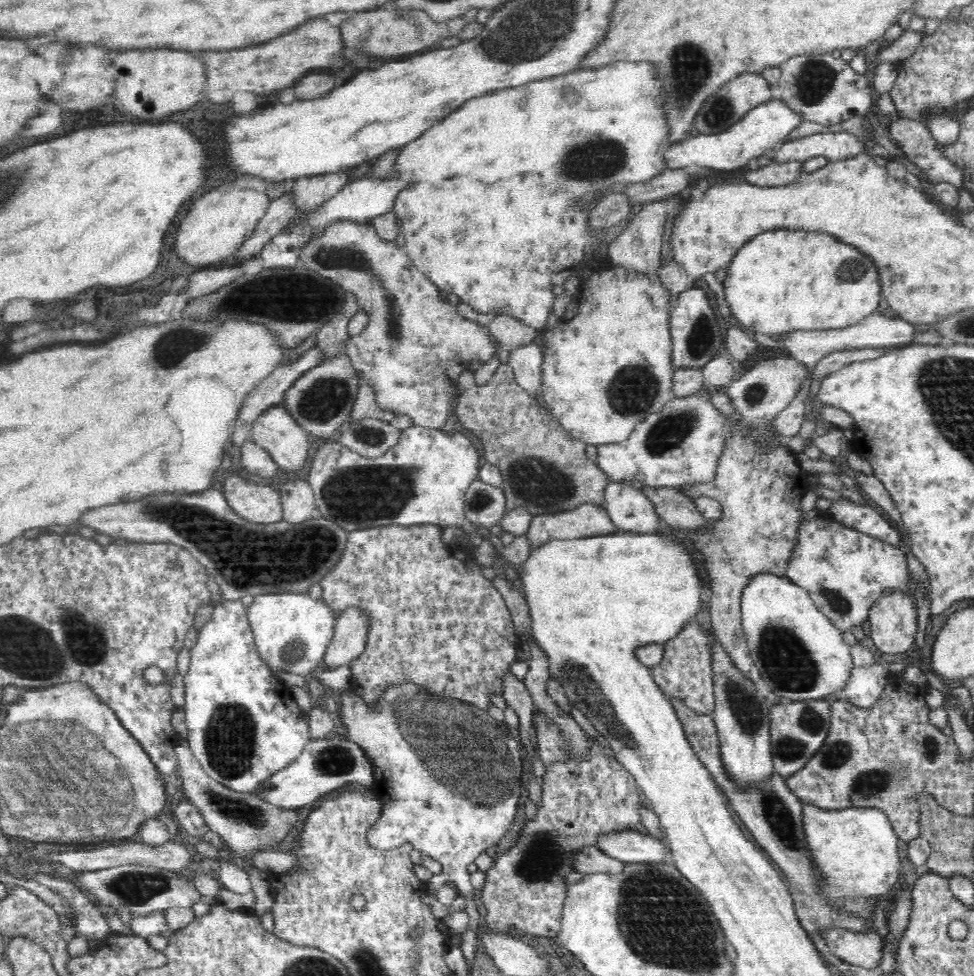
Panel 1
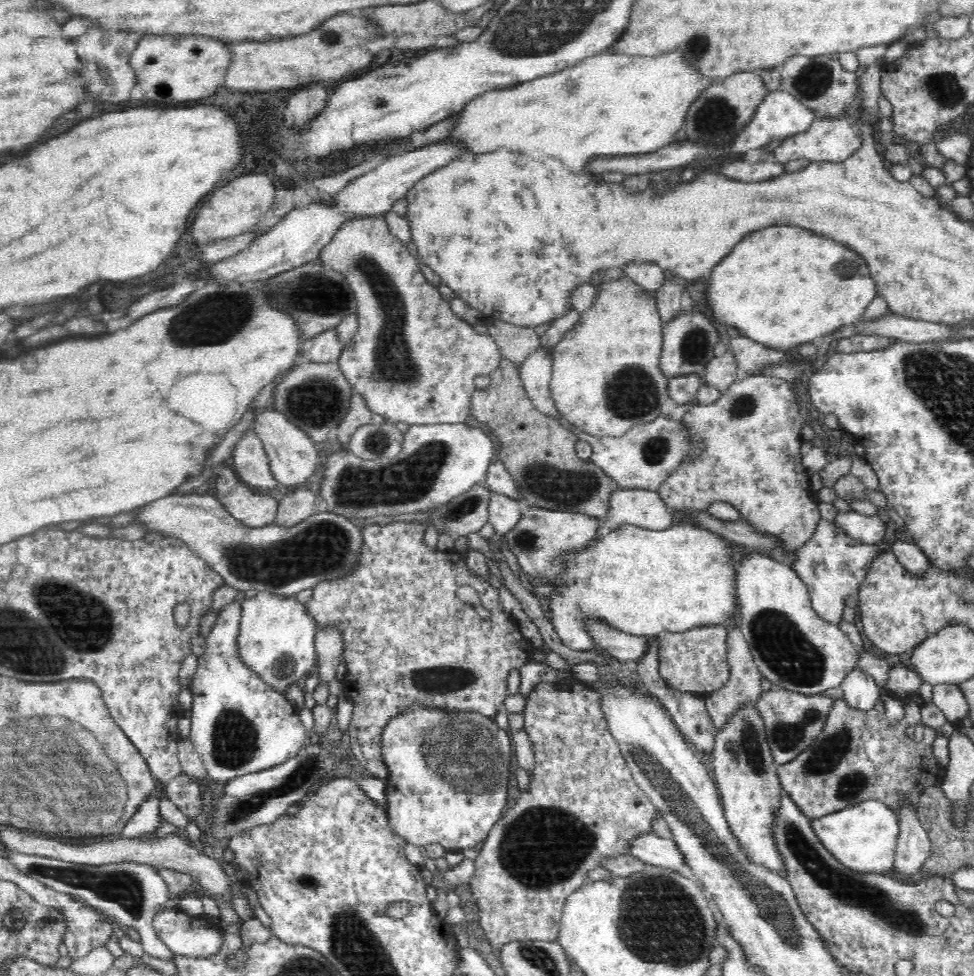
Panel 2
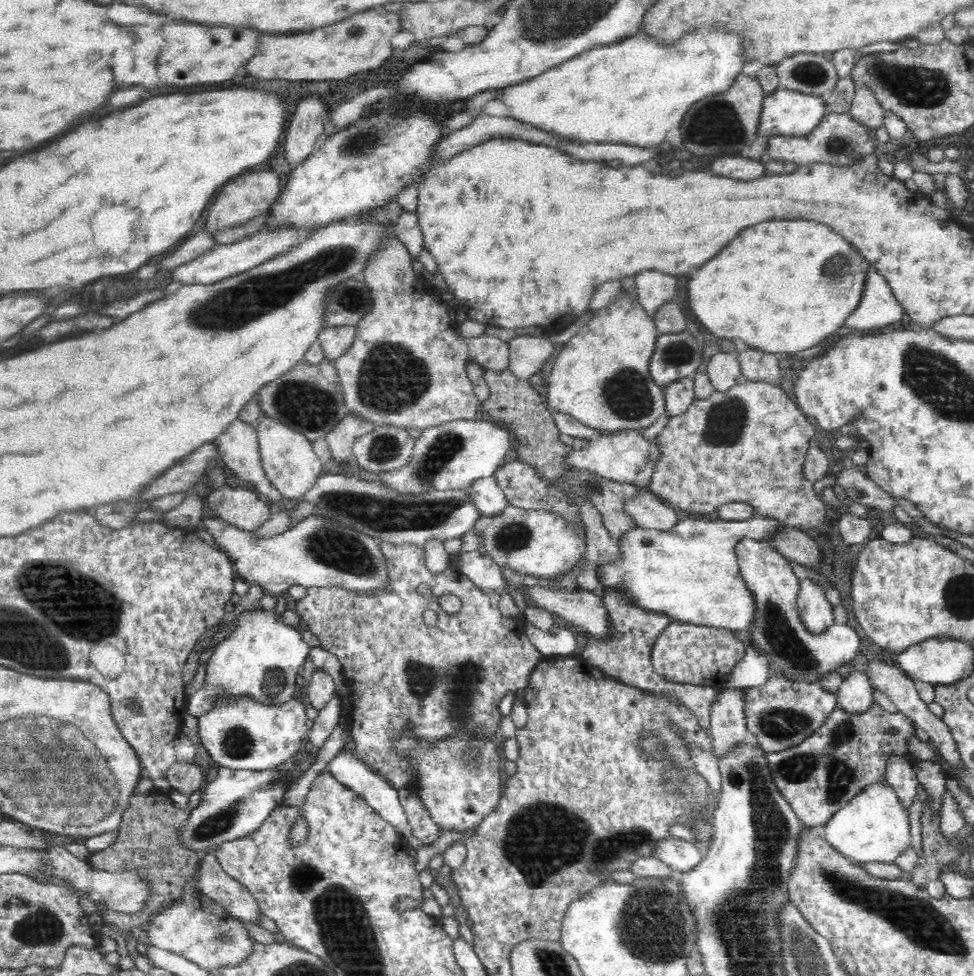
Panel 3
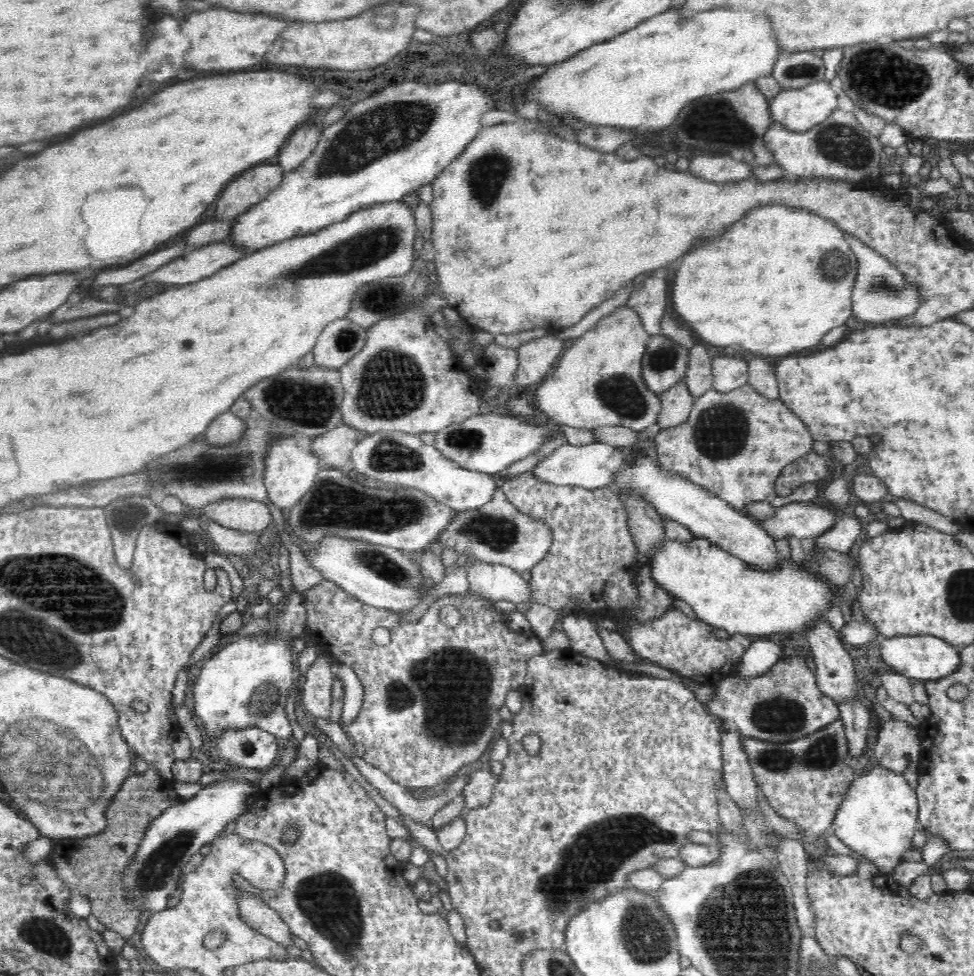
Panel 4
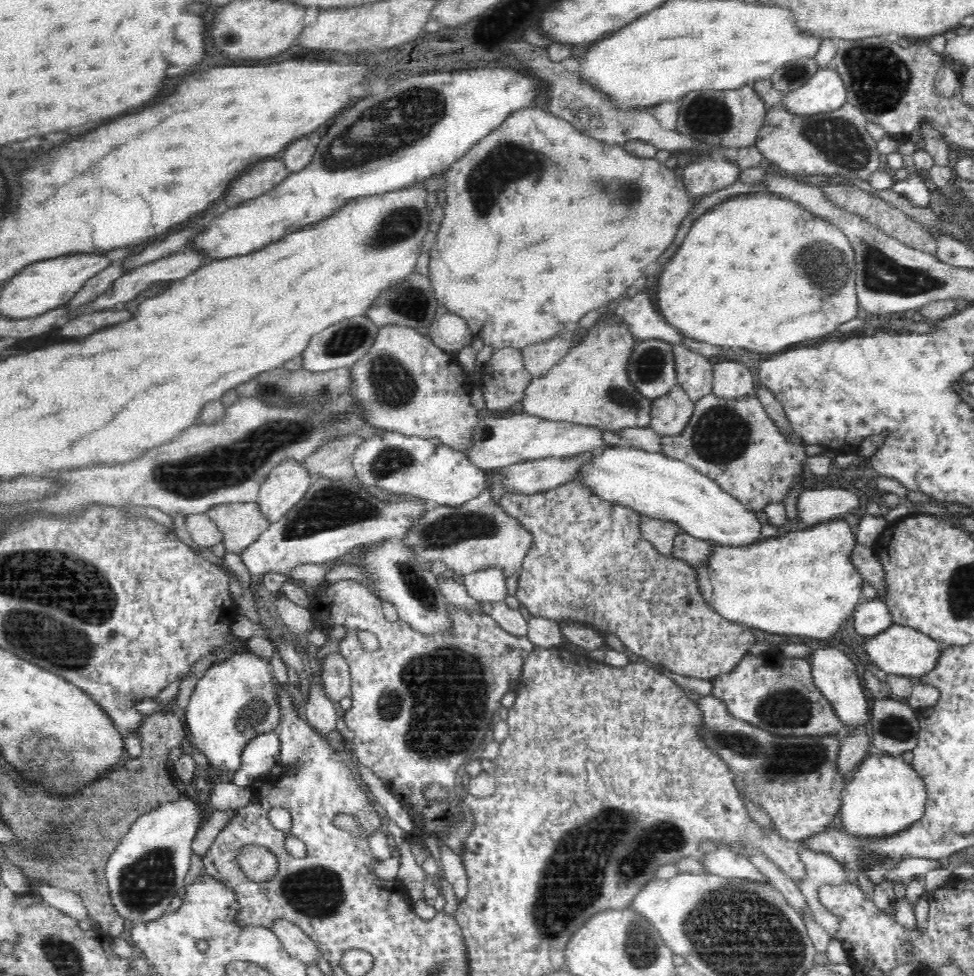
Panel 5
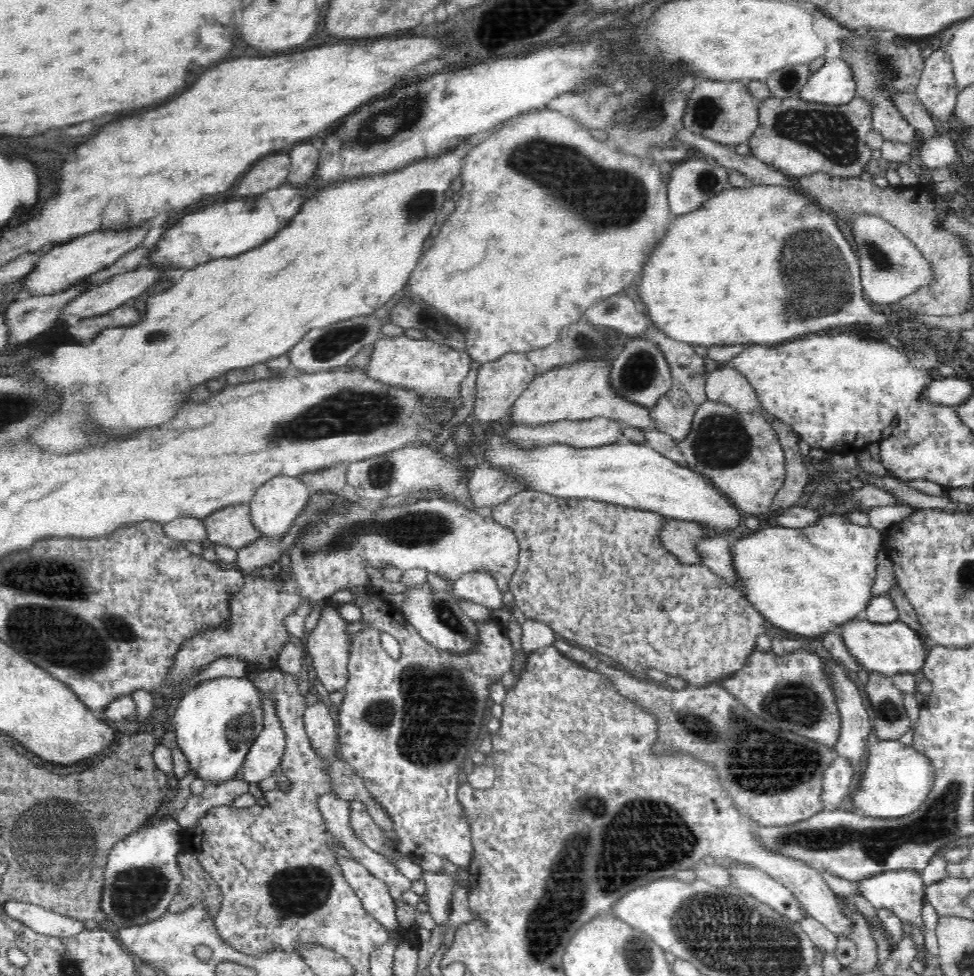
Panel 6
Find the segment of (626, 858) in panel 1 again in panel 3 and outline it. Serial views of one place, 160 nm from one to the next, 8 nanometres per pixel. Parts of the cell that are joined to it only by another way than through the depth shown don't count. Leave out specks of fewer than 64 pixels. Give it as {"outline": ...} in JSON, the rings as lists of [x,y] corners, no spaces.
{"outline":[[[672,835],[660,840],[653,854],[664,864],[673,868],[677,875],[692,870],[705,857],[705,852],[696,844]]]}

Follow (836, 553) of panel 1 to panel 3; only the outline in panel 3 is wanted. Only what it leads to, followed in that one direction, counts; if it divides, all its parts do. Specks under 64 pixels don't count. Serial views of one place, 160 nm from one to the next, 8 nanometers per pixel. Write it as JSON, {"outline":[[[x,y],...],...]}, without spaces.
{"outline":[[[812,580],[799,582],[797,610],[801,614],[802,625],[806,625],[810,633],[824,633],[834,625],[832,603],[826,600],[822,588]]]}

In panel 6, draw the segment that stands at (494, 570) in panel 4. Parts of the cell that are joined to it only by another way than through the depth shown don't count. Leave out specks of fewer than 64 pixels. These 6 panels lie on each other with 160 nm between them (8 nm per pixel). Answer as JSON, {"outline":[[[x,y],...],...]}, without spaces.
{"outline":[[[472,571],[451,582],[456,599],[469,600],[491,610],[502,607],[502,593],[496,579],[484,571]]]}

